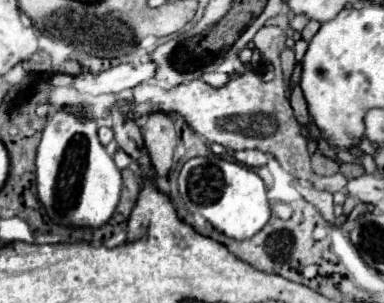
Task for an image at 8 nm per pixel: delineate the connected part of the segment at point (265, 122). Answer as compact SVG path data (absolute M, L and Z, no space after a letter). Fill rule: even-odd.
M264 26L254 38L254 46L274 66L274 78L270 82L264 82L262 76L254 72L244 72L242 76L232 78L222 88L212 88L202 80L192 80L188 84L180 84L170 90L142 82L132 88L132 98L124 100L126 116L132 120L138 120L154 112L164 112L168 116L174 114L182 116L186 124L192 128L192 132L208 142L218 142L234 152L248 148L262 150L266 154L272 154L280 162L280 166L292 176L310 180L316 190L328 190L328 192L344 190L348 180L340 172L334 176L316 176L310 168L310 152L306 148L308 140L302 136L302 126L294 118L286 88L282 84L280 52L286 48L286 32L280 30L278 26ZM268 136L270 140L278 140L278 142L268 142Z

